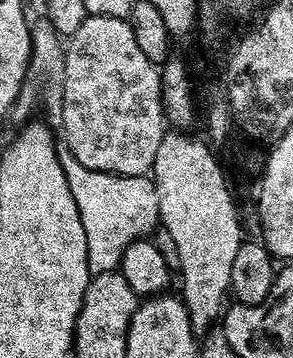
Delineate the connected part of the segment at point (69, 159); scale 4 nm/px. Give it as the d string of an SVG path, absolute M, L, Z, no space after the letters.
M68 147L60 150L61 166L71 183L71 195L79 207L83 219L83 231L87 231L87 255L89 272L115 273L121 268L123 251L131 243L146 240L153 228L161 225L159 195L156 180L149 177L116 177L110 173L91 171L75 159Z

